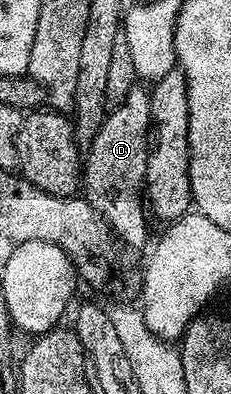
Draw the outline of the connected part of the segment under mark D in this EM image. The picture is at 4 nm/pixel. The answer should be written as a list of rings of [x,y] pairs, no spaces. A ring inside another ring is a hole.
[[[143,87],[132,88],[124,101],[105,115],[94,142],[87,145],[86,159],[82,164],[83,199],[108,223],[113,237],[132,248],[149,243],[149,217],[146,215],[146,200],[142,193],[150,151],[152,98],[149,89]]]

